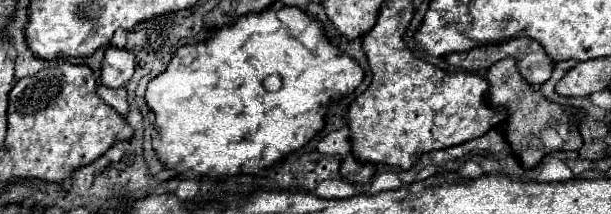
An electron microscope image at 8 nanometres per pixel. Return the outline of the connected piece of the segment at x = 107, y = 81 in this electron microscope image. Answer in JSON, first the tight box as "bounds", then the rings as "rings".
{"bounds":[102,47,134,87],"rings":[[[108,47],[102,61],[102,85],[106,87],[122,87],[134,75],[134,53],[128,49]]]}

